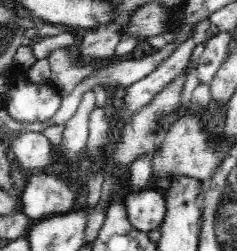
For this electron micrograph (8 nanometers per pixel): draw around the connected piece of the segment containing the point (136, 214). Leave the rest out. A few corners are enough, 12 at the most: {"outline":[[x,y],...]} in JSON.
{"outline":[[156,190],[127,195],[128,219],[150,232],[163,223],[166,199]]}

